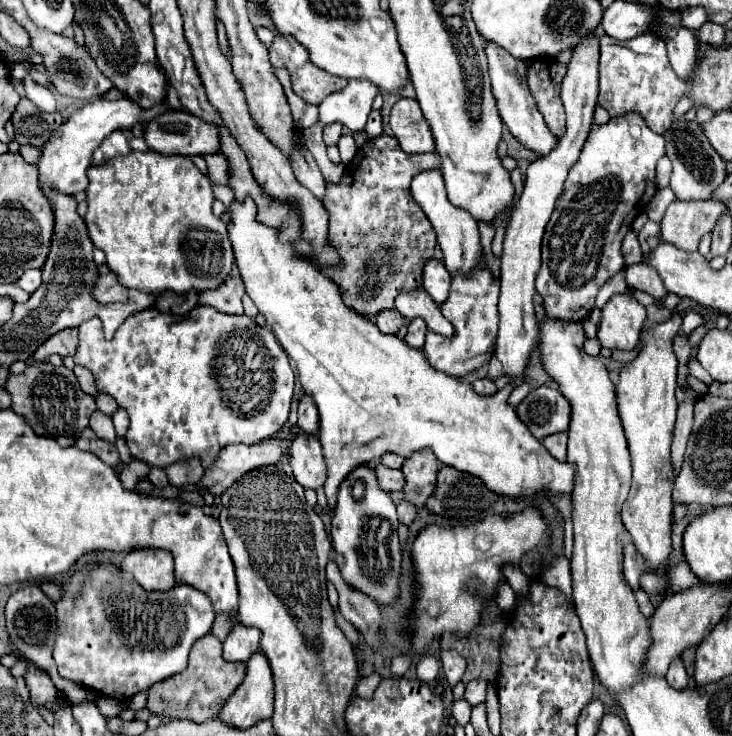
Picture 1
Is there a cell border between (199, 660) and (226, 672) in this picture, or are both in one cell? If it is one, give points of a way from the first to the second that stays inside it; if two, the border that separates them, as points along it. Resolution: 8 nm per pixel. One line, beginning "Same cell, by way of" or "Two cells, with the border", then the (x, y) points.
Same cell, by way of (213, 672)

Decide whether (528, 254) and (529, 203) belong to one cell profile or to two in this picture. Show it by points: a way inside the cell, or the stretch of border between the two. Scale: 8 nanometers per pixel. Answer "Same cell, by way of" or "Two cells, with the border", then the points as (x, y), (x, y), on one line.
Same cell, by way of (526, 253), (521, 238)

